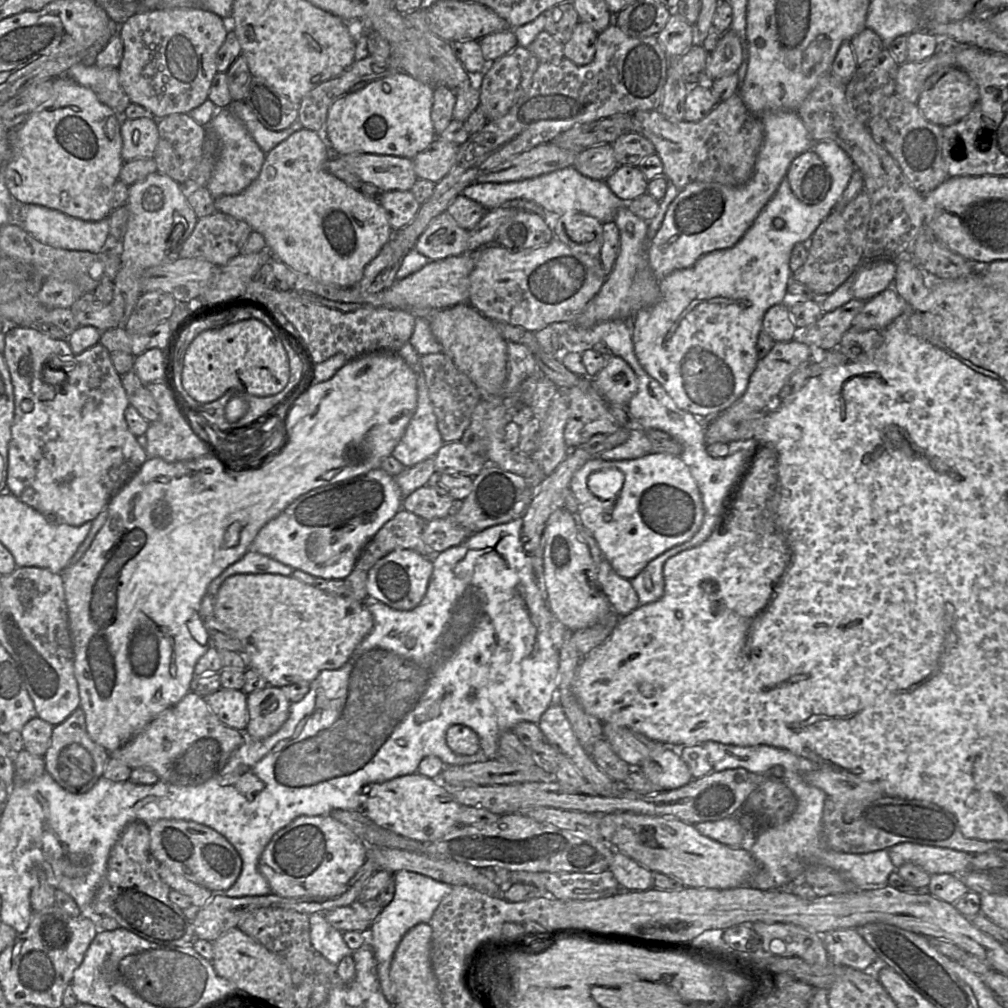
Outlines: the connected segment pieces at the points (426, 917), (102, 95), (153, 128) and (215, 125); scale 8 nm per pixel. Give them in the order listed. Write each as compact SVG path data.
M405 869L397 871L394 874L394 879L395 893L393 899L383 908L366 932L377 961L381 990L392 1005L395 1005L395 986L390 977L390 967L400 941L417 924L429 923L442 899L453 889L453 886L448 883Z
M78 63L71 66L66 73L79 85L92 90L99 101L117 115L124 115L131 101L119 82L117 68L100 69L94 64Z
M152 118L123 119L122 150L125 162L153 158L159 140L158 120Z
M222 108L215 113L208 126L221 140L221 151L207 184L212 197L217 199L226 195L237 195L244 191L260 174L266 153L249 134L246 127L229 111Z

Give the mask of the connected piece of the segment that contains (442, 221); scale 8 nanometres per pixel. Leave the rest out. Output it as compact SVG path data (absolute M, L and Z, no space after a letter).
M445 211L431 220L414 248L431 260L459 256L467 250L468 232Z

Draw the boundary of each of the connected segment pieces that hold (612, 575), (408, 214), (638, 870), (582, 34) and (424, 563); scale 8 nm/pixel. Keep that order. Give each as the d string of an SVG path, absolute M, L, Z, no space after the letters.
M606 558L600 564L599 581L613 610L622 617L640 606L631 580L618 575Z
M386 191L379 203L384 208L389 224L394 230L411 223L420 210L421 204L409 191Z
M616 851L609 870L623 888L621 891L644 891L654 886L654 873L634 859Z
M580 21L570 40L564 44L564 57L577 65L591 63L597 52L598 35L590 24Z
M396 549L381 558L369 571L366 583L368 598L397 610L412 610L424 598L433 572L433 558L411 549Z

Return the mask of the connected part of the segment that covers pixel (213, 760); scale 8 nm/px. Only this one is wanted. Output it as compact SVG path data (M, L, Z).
M189 691L177 704L157 715L141 732L124 746L110 753L131 769L147 768L154 771L159 780L183 786L197 786L217 776L232 754L246 741L244 732L222 723L196 691Z

